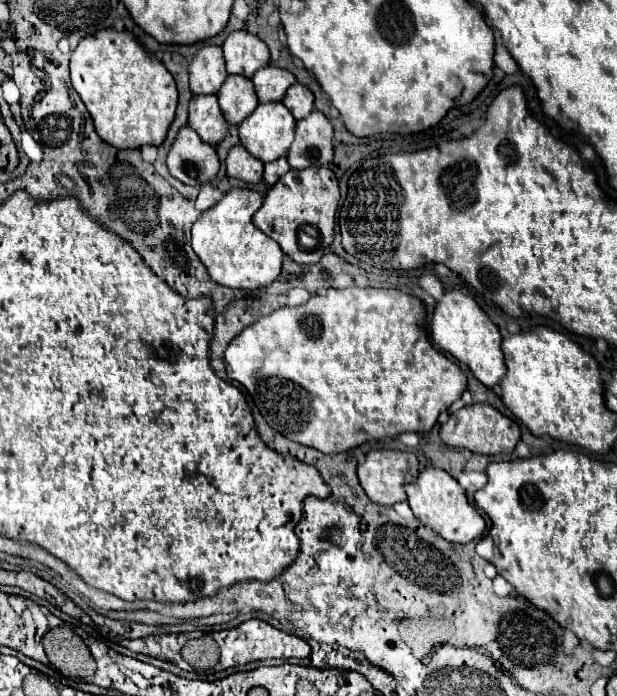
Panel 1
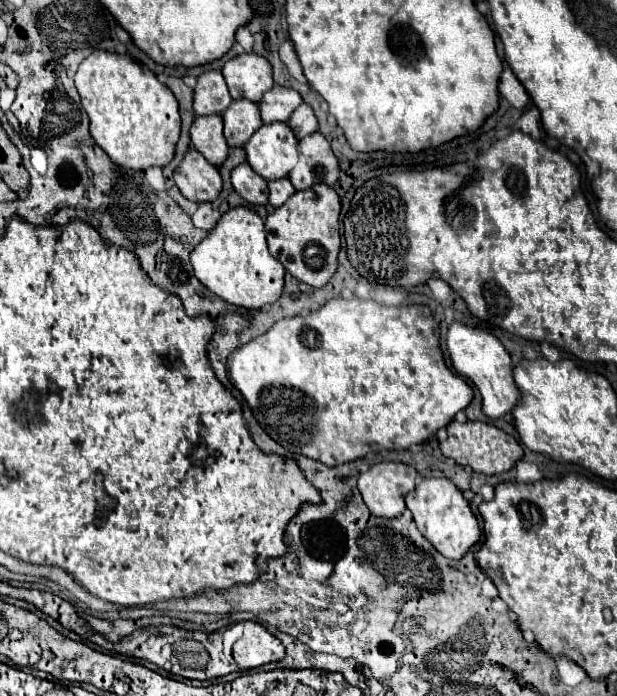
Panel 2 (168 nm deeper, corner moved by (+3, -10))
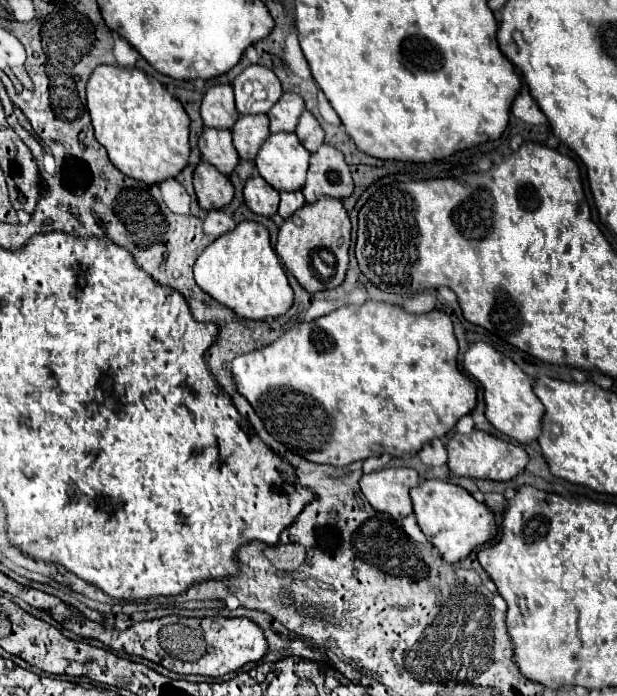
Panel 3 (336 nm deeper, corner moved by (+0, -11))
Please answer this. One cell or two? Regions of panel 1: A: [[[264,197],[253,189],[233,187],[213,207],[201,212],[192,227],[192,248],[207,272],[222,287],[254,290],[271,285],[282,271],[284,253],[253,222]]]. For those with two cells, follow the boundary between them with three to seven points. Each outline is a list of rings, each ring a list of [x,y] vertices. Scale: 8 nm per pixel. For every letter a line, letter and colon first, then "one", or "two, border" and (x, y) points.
A: one

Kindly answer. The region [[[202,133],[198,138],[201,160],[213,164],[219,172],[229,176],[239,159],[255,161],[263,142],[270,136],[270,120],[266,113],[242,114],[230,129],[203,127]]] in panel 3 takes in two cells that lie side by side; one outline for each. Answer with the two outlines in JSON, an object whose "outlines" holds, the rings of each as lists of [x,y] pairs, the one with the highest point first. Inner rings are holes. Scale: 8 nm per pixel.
{"outlines":[[[[266,113],[242,114],[230,131],[240,159],[255,161],[263,142],[270,136],[270,120]]],[[[203,127],[202,133],[198,138],[201,160],[213,164],[226,176],[231,175],[240,156],[233,146],[230,129]]]]}

